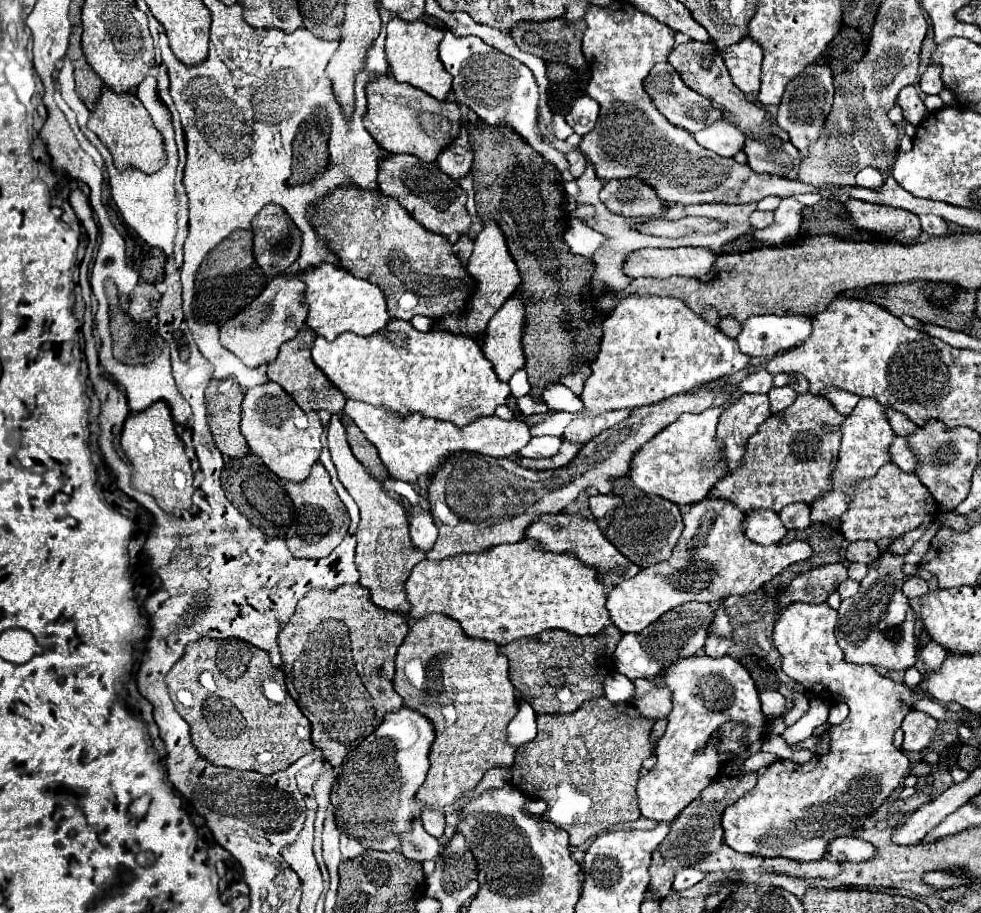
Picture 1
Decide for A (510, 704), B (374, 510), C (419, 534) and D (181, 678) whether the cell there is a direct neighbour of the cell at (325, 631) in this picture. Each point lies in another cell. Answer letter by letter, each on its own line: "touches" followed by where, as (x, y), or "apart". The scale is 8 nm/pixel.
A: touches (395, 666)
B: touches (376, 604)
C: apart
D: touches (299, 707)

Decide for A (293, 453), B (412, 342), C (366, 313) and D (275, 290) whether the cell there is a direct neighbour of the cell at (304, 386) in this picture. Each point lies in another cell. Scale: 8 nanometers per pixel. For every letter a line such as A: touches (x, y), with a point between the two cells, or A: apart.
A: touches (291, 397)
B: touches (324, 372)
C: touches (311, 330)
D: touches (283, 343)

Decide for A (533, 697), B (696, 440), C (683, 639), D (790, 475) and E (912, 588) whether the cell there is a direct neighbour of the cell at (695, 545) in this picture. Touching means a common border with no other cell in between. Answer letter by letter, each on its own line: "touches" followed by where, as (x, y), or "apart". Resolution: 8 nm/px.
A: touches (618, 628)
B: touches (699, 501)
C: touches (665, 613)
D: touches (729, 501)
E: apart

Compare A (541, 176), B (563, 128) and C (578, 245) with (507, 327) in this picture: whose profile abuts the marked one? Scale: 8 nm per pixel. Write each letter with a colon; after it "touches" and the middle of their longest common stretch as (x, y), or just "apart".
A: touches (522, 327)
B: apart
C: apart

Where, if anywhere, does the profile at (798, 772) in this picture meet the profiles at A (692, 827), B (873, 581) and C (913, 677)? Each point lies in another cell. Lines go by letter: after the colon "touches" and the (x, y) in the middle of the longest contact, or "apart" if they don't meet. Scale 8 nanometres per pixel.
A: touches (732, 804)
B: touches (841, 647)
C: touches (908, 688)

